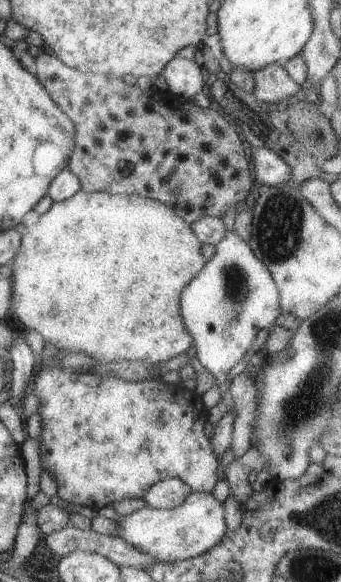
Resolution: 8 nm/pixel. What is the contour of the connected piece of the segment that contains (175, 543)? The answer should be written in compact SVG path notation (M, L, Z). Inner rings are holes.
M190 492L182 505L172 509L142 506L142 509L121 516L115 523L117 535L114 536L162 563L198 556L214 547L227 532L223 503L212 494L202 492Z

